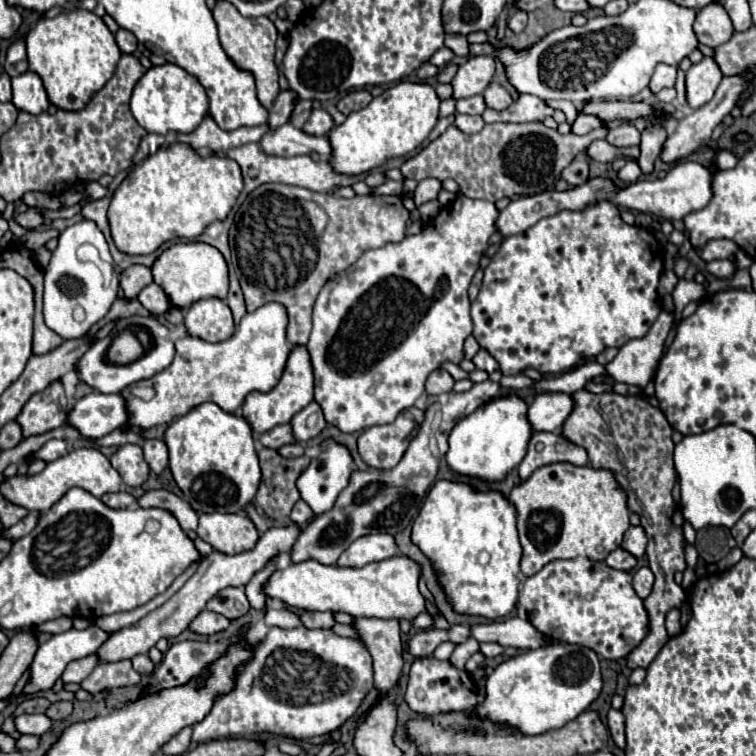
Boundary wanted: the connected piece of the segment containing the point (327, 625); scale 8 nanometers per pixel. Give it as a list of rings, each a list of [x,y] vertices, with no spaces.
[[[303,611],[299,617],[301,617],[301,623],[303,623],[307,629],[331,629],[331,627],[335,625],[333,613]]]

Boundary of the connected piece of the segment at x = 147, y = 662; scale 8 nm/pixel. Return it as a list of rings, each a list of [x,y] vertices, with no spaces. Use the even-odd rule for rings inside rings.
[[[135,655],[135,657],[131,659],[131,663],[133,663],[133,669],[135,669],[139,675],[143,675],[143,677],[151,675],[153,669],[155,669],[155,665],[151,663],[151,659],[149,659],[147,655]]]

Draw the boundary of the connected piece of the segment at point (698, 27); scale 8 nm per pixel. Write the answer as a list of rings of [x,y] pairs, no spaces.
[[[719,3],[703,7],[697,13],[693,29],[697,33],[699,43],[709,45],[709,47],[723,45],[723,41],[729,41],[731,33],[735,33],[733,31],[733,23],[731,23],[727,11]]]

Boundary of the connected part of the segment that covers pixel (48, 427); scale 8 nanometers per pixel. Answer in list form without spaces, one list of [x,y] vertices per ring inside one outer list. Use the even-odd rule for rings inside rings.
[[[53,381],[45,391],[35,393],[25,403],[15,421],[19,421],[23,429],[23,439],[27,439],[61,427],[65,423],[65,417],[67,417],[67,397],[63,385],[59,381]]]

